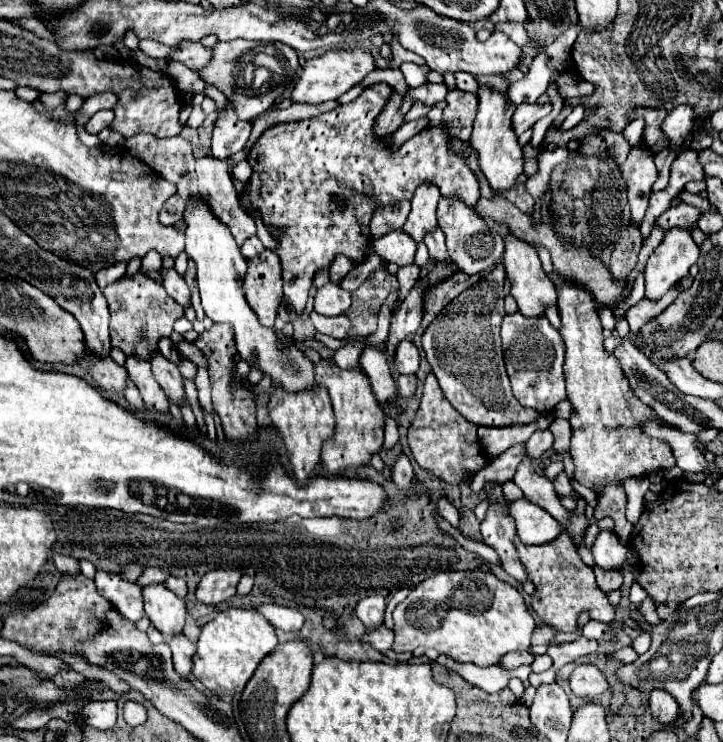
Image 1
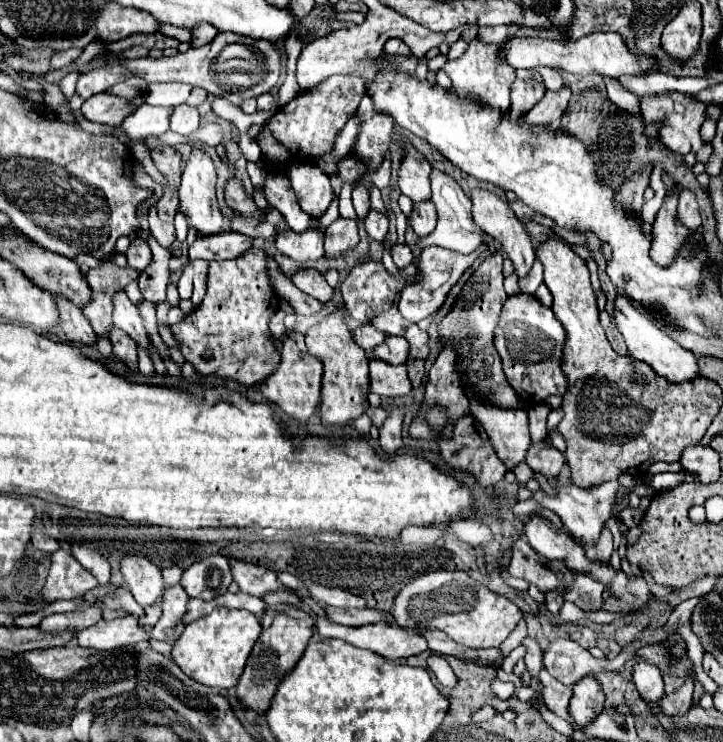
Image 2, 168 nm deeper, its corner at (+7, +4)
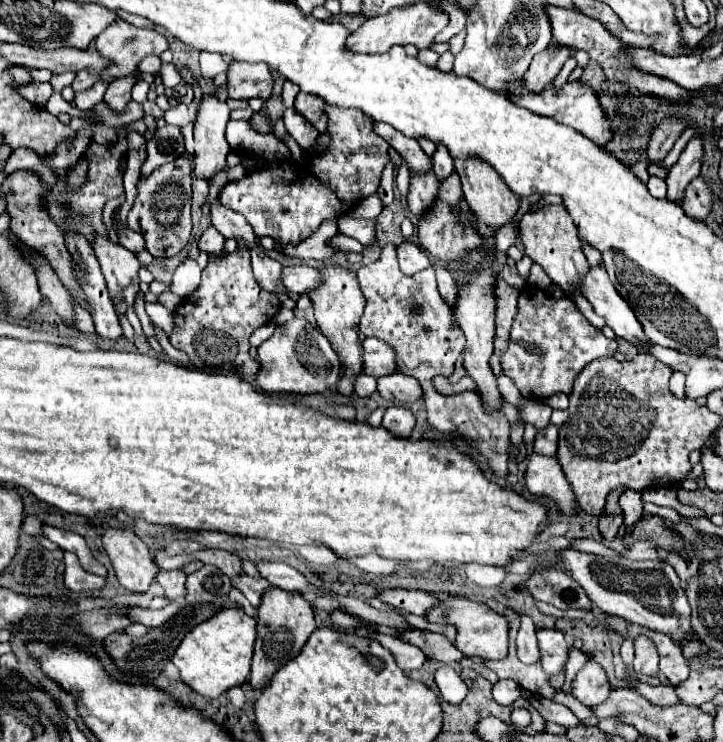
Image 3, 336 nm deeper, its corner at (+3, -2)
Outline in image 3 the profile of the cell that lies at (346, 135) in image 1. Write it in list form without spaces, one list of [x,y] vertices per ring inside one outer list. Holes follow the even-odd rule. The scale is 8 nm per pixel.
[[[299,93],[297,99],[295,99],[295,109],[301,115],[305,115],[315,125],[315,129],[319,133],[325,131],[325,113],[321,113],[321,107],[325,107],[325,101],[323,99],[317,99],[317,95]]]

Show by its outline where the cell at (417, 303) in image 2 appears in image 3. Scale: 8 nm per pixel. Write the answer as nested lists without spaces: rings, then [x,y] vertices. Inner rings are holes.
[[[453,171],[447,179],[441,181],[435,203],[417,221],[417,235],[419,235],[421,247],[427,249],[433,257],[447,263],[457,259],[461,251],[481,245],[481,235],[477,233],[477,217],[473,215],[471,209],[467,209],[467,213],[461,209],[461,199],[463,199],[461,181],[459,181],[459,175]]]

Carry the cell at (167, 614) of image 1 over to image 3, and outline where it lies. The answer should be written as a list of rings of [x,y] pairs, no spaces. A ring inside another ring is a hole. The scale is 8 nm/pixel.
[[[105,527],[101,541],[119,583],[133,593],[145,593],[159,571],[147,545],[131,529],[115,527]]]

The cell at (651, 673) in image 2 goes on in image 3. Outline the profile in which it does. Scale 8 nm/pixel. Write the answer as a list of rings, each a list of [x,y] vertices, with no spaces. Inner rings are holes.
[[[639,635],[633,643],[635,643],[635,661],[633,661],[635,671],[643,675],[657,675],[659,655],[655,643],[645,635]]]

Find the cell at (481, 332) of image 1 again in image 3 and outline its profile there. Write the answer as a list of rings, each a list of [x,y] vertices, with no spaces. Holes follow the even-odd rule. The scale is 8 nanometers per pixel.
[[[497,277],[497,331],[495,331],[495,351],[491,357],[491,369],[495,375],[501,375],[499,359],[509,345],[509,331],[511,323],[517,315],[517,299],[519,289],[507,285],[501,277]]]

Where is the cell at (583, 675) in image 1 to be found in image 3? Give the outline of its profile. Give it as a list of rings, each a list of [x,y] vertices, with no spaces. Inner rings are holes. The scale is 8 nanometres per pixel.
[[[537,627],[537,641],[541,647],[541,665],[545,673],[557,675],[567,663],[567,641],[565,635],[557,629]]]

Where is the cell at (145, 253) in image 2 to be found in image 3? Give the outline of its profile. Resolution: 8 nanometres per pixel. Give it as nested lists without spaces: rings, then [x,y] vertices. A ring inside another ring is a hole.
[[[131,229],[119,231],[119,243],[121,243],[123,247],[127,247],[129,251],[139,251],[139,249],[145,247],[145,241],[141,239],[141,235],[137,235],[137,233],[131,231]]]

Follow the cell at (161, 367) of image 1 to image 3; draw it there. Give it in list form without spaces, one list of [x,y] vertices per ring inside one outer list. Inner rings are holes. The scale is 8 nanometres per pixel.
[[[101,235],[95,237],[93,249],[101,263],[101,271],[105,275],[111,299],[115,303],[115,311],[125,313],[127,305],[125,305],[125,297],[123,297],[123,287],[127,287],[131,283],[131,277],[137,275],[141,263],[137,261],[135,253],[131,253],[123,245],[113,243],[111,239],[101,237]]]

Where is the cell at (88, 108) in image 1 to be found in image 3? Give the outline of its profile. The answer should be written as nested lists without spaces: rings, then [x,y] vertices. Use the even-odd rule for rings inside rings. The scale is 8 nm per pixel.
[[[139,81],[135,87],[133,87],[133,99],[137,101],[137,103],[141,103],[145,109],[147,109],[147,113],[155,113],[155,103],[151,103],[149,105],[149,99],[147,99],[147,93],[149,93],[149,89],[151,89],[151,85],[147,83],[147,81]]]

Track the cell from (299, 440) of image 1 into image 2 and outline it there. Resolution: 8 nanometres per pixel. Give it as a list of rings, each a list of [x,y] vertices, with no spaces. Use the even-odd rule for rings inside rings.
[[[285,331],[281,335],[281,363],[277,365],[277,369],[259,385],[263,397],[275,405],[279,405],[289,417],[297,419],[301,425],[305,425],[311,415],[315,413],[317,405],[319,405],[319,391],[321,391],[321,373],[323,373],[323,365],[321,361],[317,361],[315,357],[309,357],[307,347],[305,347],[305,337],[301,333],[295,331]]]

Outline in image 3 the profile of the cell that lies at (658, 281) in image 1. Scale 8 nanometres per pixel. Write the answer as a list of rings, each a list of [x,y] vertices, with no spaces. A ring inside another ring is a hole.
[[[695,135],[687,147],[683,149],[679,161],[671,167],[667,175],[667,199],[681,201],[685,187],[691,179],[695,179],[701,173],[701,159],[703,159],[703,135]]]

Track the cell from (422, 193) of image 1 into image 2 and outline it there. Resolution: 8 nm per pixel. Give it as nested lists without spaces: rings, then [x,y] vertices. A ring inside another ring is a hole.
[[[407,149],[401,169],[399,169],[399,189],[403,195],[407,195],[413,203],[421,203],[429,199],[431,187],[429,187],[429,173],[431,165],[423,155],[419,155],[415,149]]]

